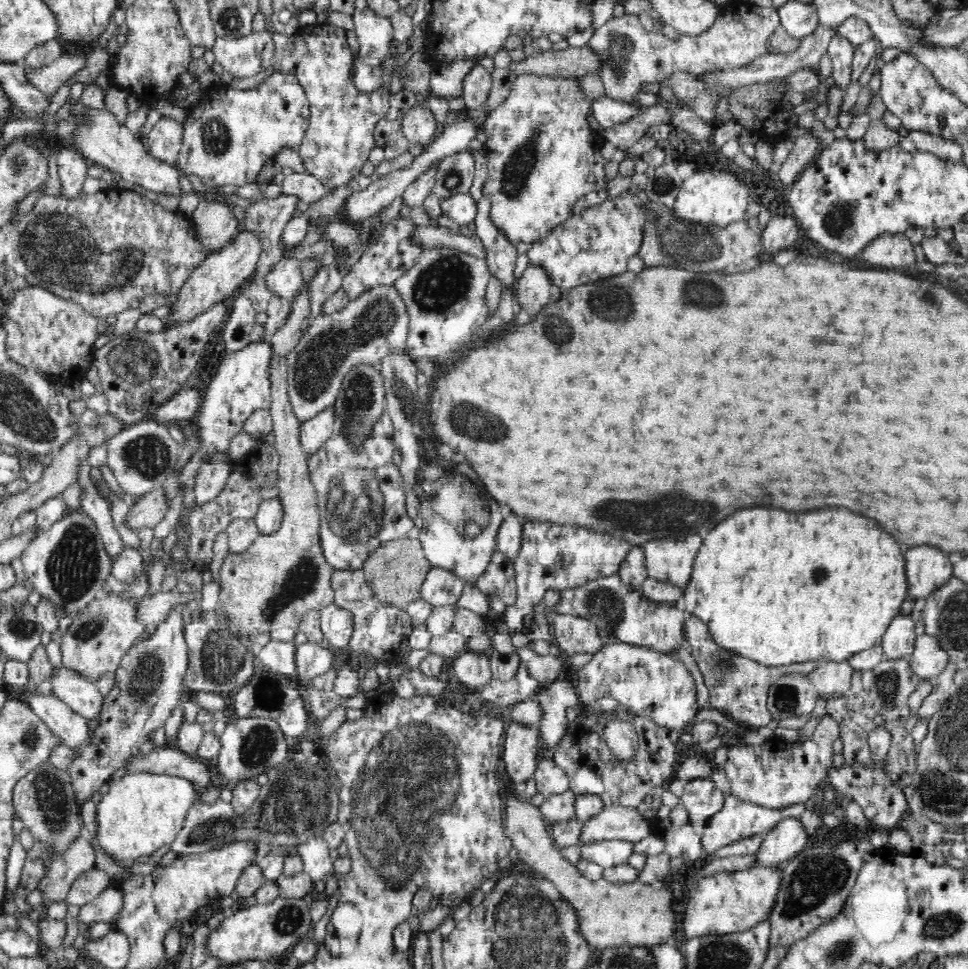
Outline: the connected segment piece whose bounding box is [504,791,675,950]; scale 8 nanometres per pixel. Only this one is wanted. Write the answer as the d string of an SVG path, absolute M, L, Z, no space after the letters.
M510 791L505 794L505 835L510 837L518 858L532 866L540 874L540 878L552 882L556 890L574 907L580 920L578 930L592 950L604 950L622 944L632 946L632 942L634 947L654 946L666 942L674 934L673 887L653 886L642 882L611 883L603 878L597 881L587 879L562 857L539 807L532 805L524 797L515 797Z

